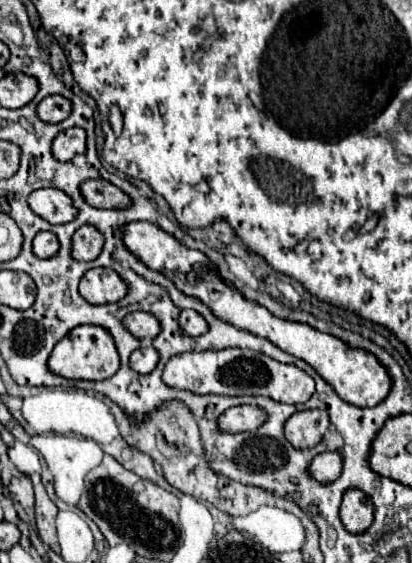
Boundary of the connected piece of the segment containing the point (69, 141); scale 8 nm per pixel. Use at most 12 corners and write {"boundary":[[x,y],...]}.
{"boundary":[[83,128],[59,132],[53,156],[61,162],[85,154],[87,132]]}

